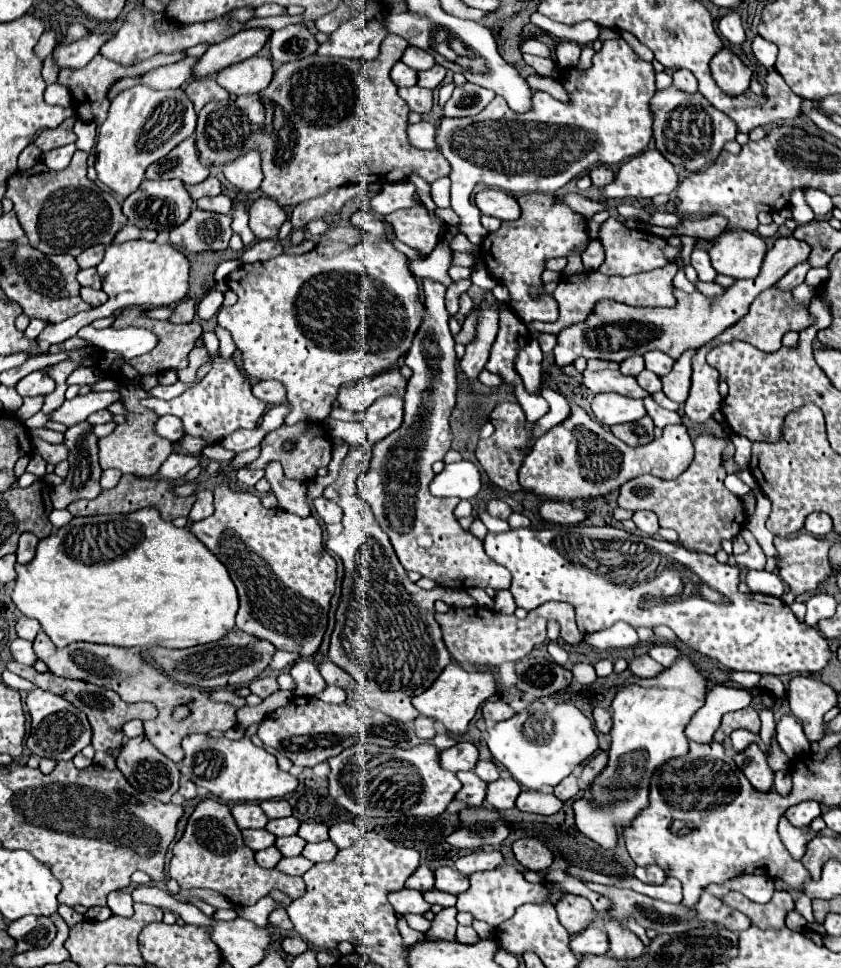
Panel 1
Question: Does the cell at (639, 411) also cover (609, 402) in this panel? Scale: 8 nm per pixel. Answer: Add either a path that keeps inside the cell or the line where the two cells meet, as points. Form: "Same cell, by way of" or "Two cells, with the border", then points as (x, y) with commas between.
Same cell, by way of (624, 406)

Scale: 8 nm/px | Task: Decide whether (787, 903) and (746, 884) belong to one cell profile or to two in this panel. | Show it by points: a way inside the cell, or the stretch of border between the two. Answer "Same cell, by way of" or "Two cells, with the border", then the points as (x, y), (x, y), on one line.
Two cells, with the border (730, 891), (737, 891), (748, 897), (748, 899), (761, 904), (769, 903), (775, 891)

